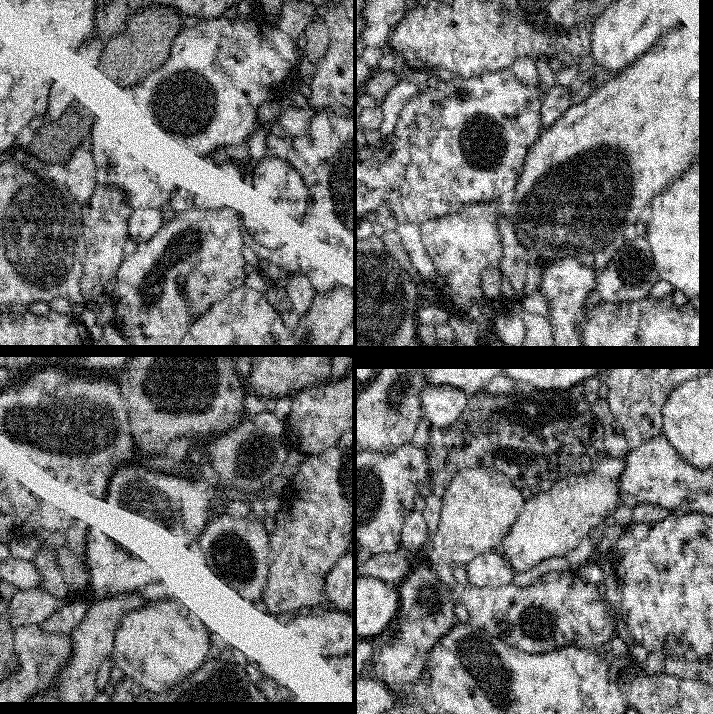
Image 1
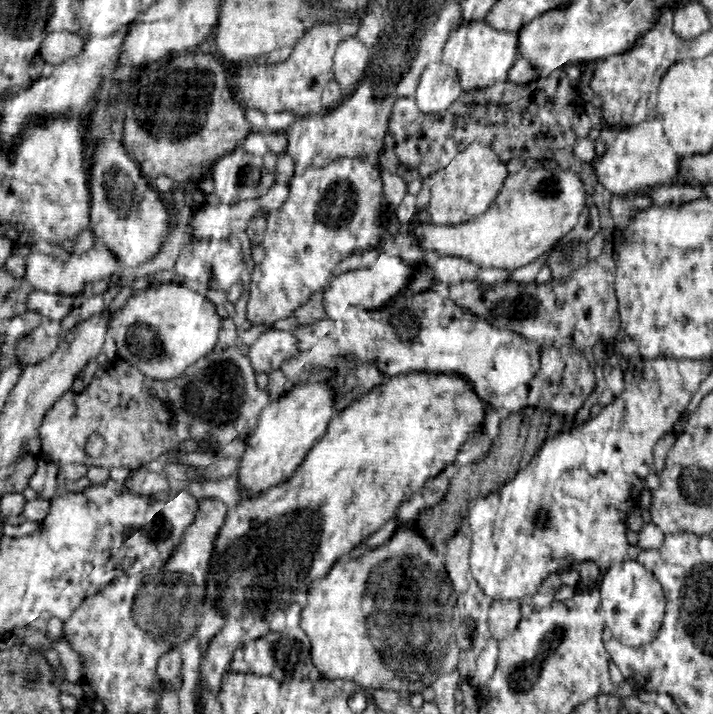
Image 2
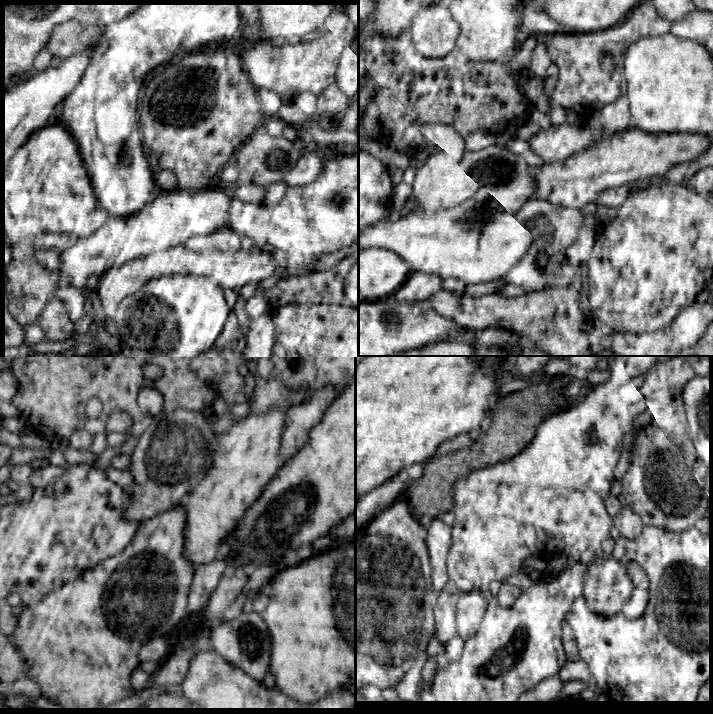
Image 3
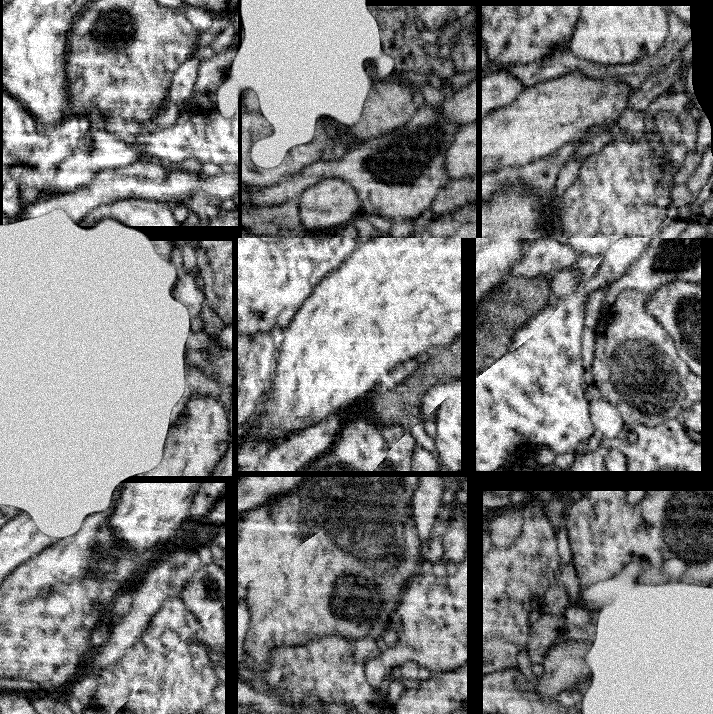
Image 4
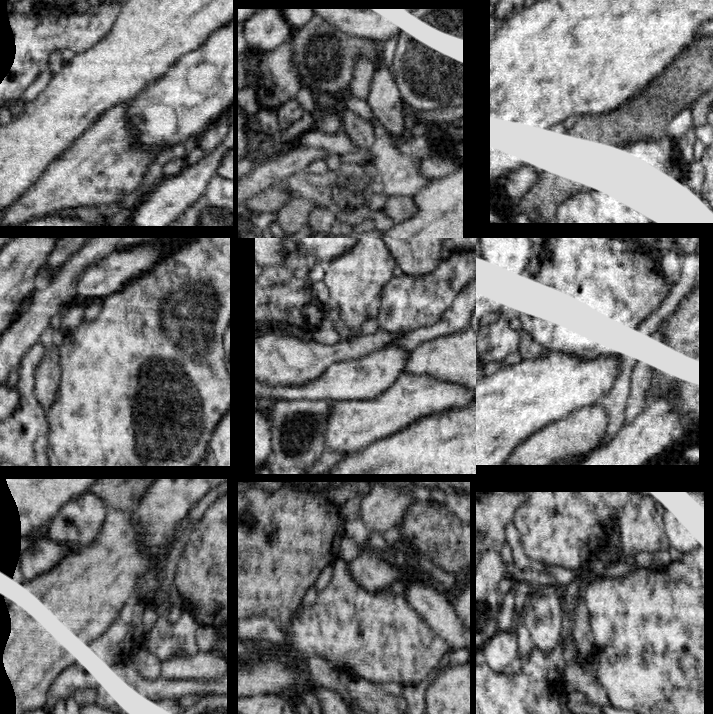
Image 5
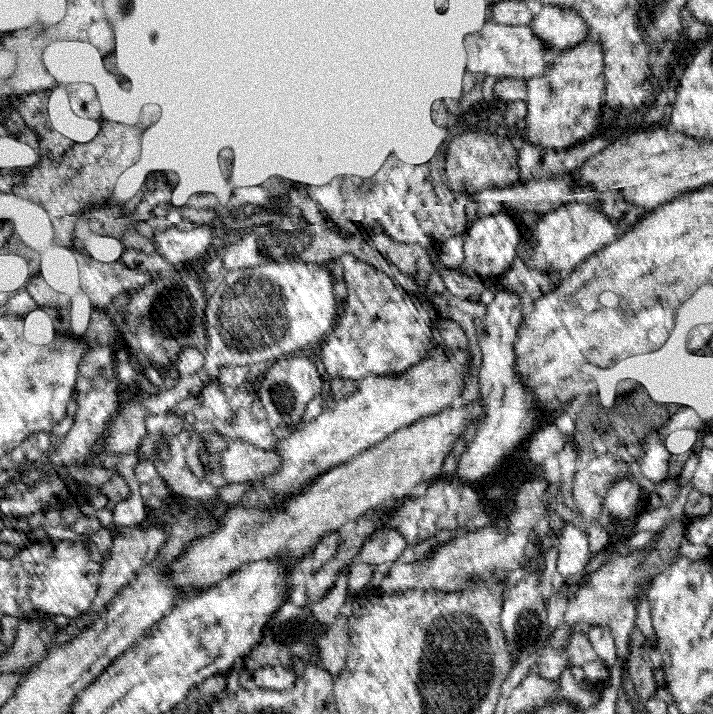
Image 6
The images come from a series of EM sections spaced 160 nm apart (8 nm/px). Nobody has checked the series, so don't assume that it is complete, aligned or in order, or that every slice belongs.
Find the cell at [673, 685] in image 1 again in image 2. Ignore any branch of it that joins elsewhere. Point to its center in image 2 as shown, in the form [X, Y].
[428, 333]

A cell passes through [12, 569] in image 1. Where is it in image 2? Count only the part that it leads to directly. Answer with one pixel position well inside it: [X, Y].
[70, 279]

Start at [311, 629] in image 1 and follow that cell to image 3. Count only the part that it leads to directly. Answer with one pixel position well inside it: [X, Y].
[259, 354]

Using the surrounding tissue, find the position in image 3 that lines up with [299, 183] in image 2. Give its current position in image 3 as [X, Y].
[308, 168]

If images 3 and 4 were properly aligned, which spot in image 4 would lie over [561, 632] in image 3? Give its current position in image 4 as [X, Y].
[570, 550]

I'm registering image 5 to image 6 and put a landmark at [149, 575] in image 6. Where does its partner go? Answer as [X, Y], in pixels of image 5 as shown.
[95, 64]

